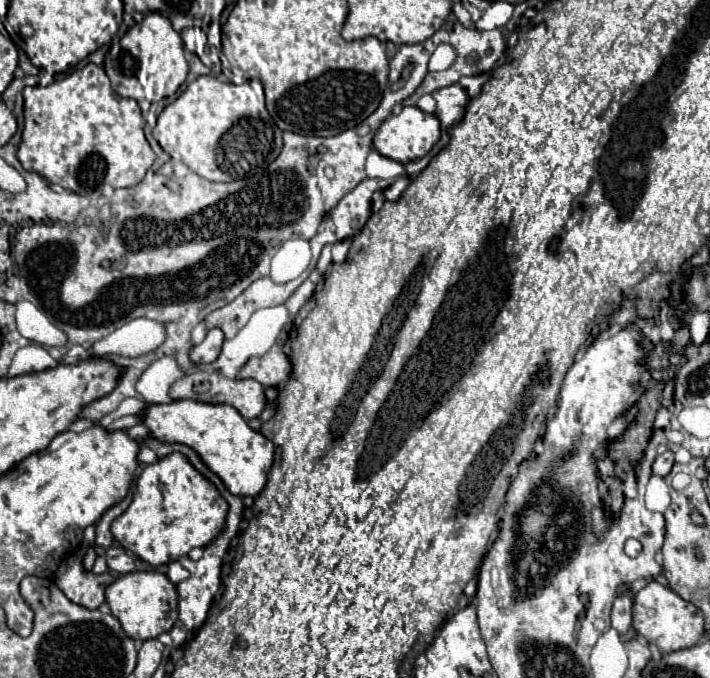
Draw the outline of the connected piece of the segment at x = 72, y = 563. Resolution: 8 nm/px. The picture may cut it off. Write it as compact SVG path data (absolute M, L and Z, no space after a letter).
M68 555L60 563L56 575L56 585L60 591L70 601L88 609L98 609L104 603L104 589L114 581L114 575L110 571L102 575L86 571L78 555Z

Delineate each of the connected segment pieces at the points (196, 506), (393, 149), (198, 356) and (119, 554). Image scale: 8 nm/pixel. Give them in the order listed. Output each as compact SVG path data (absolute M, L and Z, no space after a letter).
M172 453L146 465L136 481L130 507L112 523L114 539L150 565L166 565L188 555L194 547L204 547L226 527L228 503L214 483L210 483L180 453Z
M402 107L402 111L398 115L390 115L378 127L378 131L376 131L374 139L372 139L372 147L380 155L404 165L408 161L424 157L438 139L440 139L440 121L436 119L436 115L424 113L418 107Z
M218 327L210 329L206 339L200 345L194 345L194 349L190 353L190 359L196 365L210 365L210 363L214 363L218 359L220 349L222 349L222 341L224 341L222 329L218 329Z
M116 545L106 551L106 563L108 563L108 567L110 567L112 571L116 571L116 573L130 573L130 571L136 569L136 567L134 567L134 557L128 555L128 553L124 553L124 551L118 549Z

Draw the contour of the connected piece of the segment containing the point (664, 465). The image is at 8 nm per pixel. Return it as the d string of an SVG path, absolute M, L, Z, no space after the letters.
M666 449L666 451L662 451L662 453L656 457L656 461L652 463L652 473L658 475L658 477L666 477L666 475L670 473L672 465L674 465L674 453Z

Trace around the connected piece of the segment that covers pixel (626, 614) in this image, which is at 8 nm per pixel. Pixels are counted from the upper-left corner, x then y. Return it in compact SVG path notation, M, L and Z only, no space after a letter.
M632 593L628 595L618 595L612 607L612 627L618 633L626 633L632 625L632 607L634 607L634 597Z

